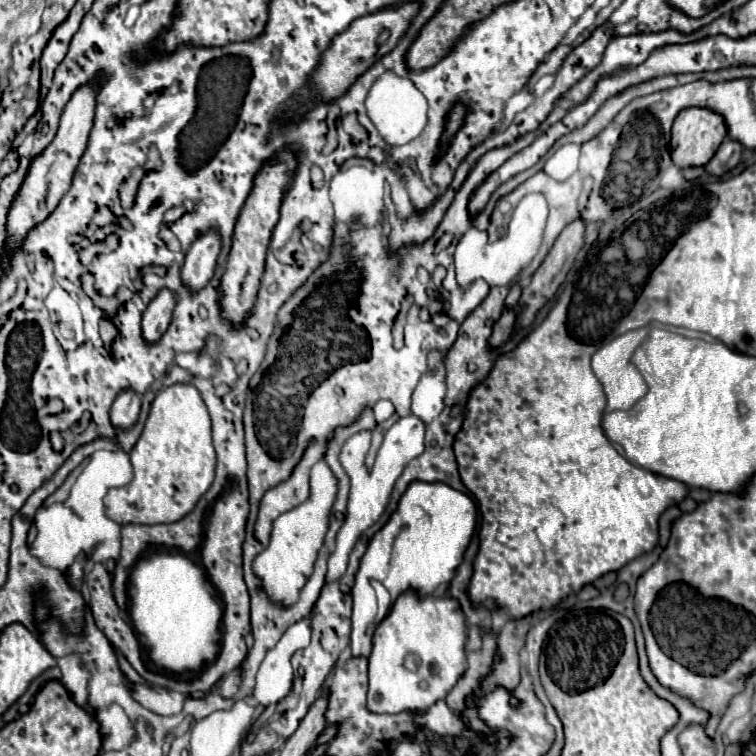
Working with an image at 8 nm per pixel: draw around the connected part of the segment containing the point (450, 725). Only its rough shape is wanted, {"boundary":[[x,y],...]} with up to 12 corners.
{"boundary":[[437,701],[415,721],[437,735],[461,737],[465,723]]}

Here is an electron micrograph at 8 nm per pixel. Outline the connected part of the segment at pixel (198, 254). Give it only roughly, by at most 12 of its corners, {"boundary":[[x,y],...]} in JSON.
{"boundary":[[197,237],[181,267],[181,281],[197,293],[211,281],[221,237]]}

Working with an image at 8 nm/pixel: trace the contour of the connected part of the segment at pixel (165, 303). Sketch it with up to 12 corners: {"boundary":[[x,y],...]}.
{"boundary":[[163,289],[141,321],[143,339],[157,343],[167,331],[175,295]]}

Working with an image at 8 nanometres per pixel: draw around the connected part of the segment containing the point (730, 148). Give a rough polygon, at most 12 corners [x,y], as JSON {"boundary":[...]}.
{"boundary":[[725,139],[705,171],[713,177],[729,173],[741,157],[741,145]]}

